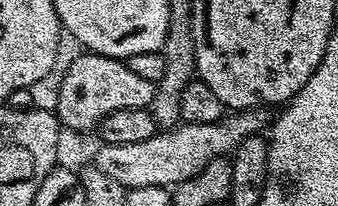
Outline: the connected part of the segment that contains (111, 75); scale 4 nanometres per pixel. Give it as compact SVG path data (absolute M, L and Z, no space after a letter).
M90 52L80 53L80 58L75 58L67 66L63 79L59 82L59 99L53 105L54 113L64 127L75 130L91 132L98 127L109 112L121 108L147 108L150 107L153 96L157 93L156 83L129 72L126 61Z

